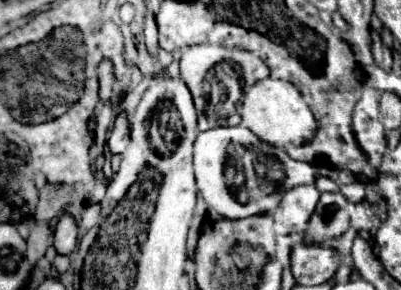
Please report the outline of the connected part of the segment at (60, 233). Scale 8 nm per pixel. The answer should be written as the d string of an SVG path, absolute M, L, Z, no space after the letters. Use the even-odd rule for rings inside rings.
M61 215L61 219L57 221L57 227L53 231L53 247L59 255L69 255L71 251L75 251L77 247L77 235L79 235L79 227L73 221L71 215Z

